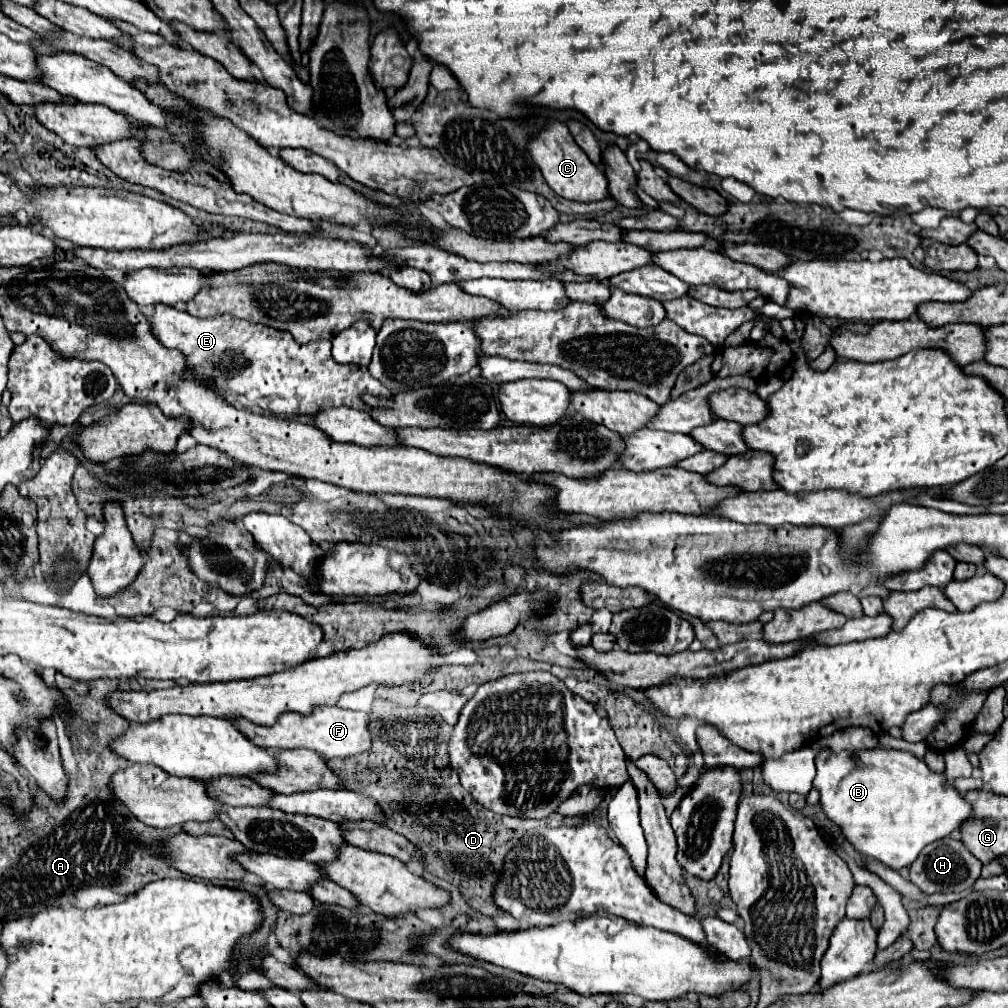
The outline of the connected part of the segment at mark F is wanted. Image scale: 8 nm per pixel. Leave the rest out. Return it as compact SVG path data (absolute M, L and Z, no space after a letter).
M316 706L316 710L308 716L304 714L280 714L274 726L256 726L244 718L232 720L232 724L256 746L260 748L308 748L318 752L322 758L336 758L336 756L352 756L368 750L370 746L370 730L368 730L368 714L344 710L340 706Z

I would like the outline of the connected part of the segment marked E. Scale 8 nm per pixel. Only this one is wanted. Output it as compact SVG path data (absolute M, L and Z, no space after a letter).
M156 304L154 314L150 318L152 334L164 344L166 348L176 348L186 358L186 368L198 378L200 382L206 382L210 386L210 380L214 382L214 388L218 388L220 396L232 404L232 406L246 406L246 408L262 408L270 412L284 412L290 416L312 416L322 408L356 408L356 410L368 410L364 402L360 402L360 394L370 392L376 396L390 394L376 378L368 374L368 388L362 382L362 368L352 364L336 364L332 358L331 342L329 340L316 340L308 344L298 344L288 332L272 330L268 326L260 326L248 320L234 318L232 314L220 314L210 318L192 318L186 312L180 312L174 306Z

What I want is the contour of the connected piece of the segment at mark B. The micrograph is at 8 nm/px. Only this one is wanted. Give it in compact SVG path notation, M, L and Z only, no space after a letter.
M828 748L816 756L816 778L814 788L820 792L820 804L826 816L838 824L842 836L860 852L882 864L900 870L908 868L924 846L950 836L954 830L972 818L972 806L960 796L960 792L946 780L944 774L932 772L924 760L918 760L910 752L872 748L858 754L840 752L836 756Z

